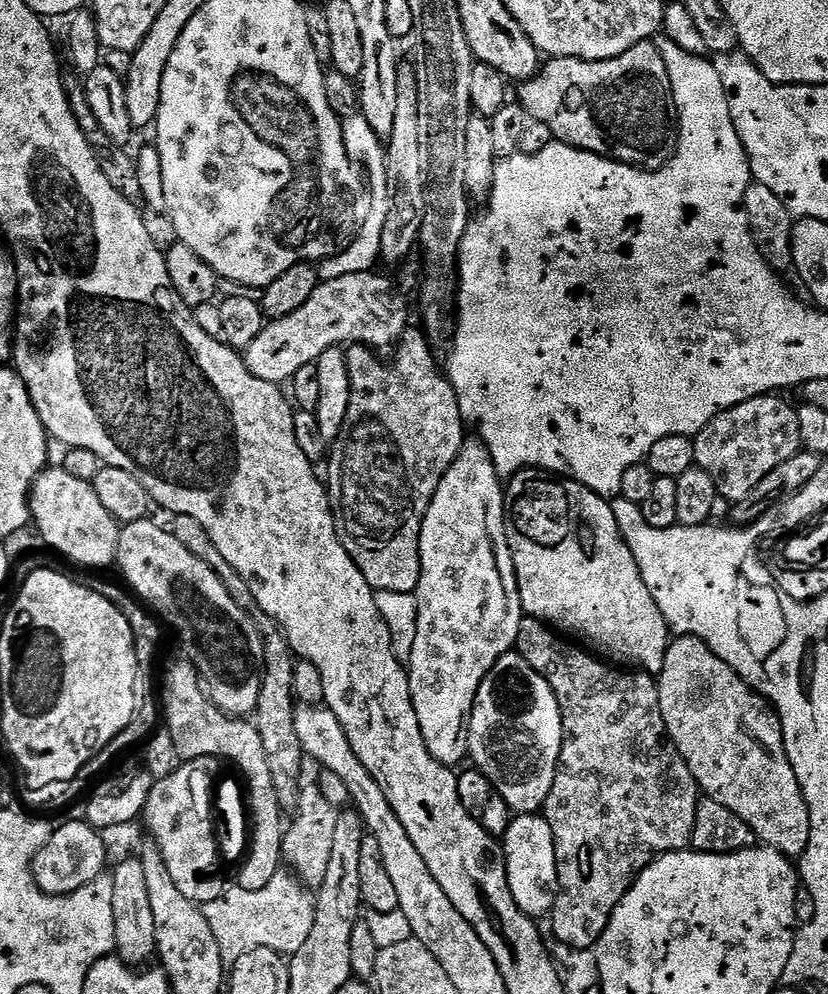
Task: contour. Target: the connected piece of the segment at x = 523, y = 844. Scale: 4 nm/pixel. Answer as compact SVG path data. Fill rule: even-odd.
M540 814L517 815L504 832L502 847L506 874L510 882L510 894L514 894L518 910L533 918L547 917L556 904L556 894L560 891L554 834L548 821Z

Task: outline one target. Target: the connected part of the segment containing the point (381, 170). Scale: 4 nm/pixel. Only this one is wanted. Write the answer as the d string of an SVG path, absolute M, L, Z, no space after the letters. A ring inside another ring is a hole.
M335 70L325 73L324 85L326 86L326 100L330 105L330 110L335 112L336 116L339 116L340 119L344 120L343 142L346 146L347 156L355 163L362 164L362 162L365 162L368 168L366 174L368 177L369 205L366 221L363 223L362 230L359 231L358 238L345 251L340 252L336 256L330 256L319 263L317 275L321 281L345 277L346 274L371 271L376 266L374 264L377 264L380 257L382 231L386 224L386 217L390 212L387 188L387 149L381 137L374 134L364 116L357 114L359 111L359 91L357 85L351 80L351 77L342 75L342 73Z

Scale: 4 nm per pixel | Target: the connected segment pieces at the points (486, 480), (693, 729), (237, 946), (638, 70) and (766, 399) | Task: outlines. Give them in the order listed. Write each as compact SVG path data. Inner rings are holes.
M476 438L465 439L458 458L454 458L454 462L450 466L450 470L446 470L442 482L438 482L438 490L434 490L434 498L426 510L420 531L420 581L414 593L418 606L418 634L414 638L414 650L410 654L410 662L406 665L406 671L410 686L410 698L414 702L414 714L418 714L418 726L422 730L426 750L430 750L430 754L435 760L449 766L457 766L456 764L462 763L469 755L465 736L468 720L472 716L472 707L478 694L478 686L482 686L482 678L486 678L486 674L490 674L494 662L498 662L498 658L502 658L515 649L520 624L526 618L518 594L518 578L514 570L514 558L510 554L508 535L506 534L505 491L505 485L502 483L501 476L496 473L496 467L490 458L487 446Z
M677 635L669 643L658 683L660 685L662 718L668 731L668 738L680 751L680 756L686 762L690 774L694 774L696 786L701 793L707 799L722 802L722 806L726 806L726 810L734 810L734 814L738 814L738 818L742 818L742 822L746 822L746 826L750 826L750 830L756 835L757 841L761 845L778 850L782 855L789 858L803 856L806 846L810 842L810 810L806 806L806 798L798 786L798 778L794 778L794 770L790 766L790 758L786 754L786 746L784 745L785 725L782 723L775 707L759 692L755 692L733 668L726 666L726 662L722 662L722 658L718 658L718 654L714 654L708 643L698 636Z
M281 870L262 890L253 892L232 886L214 902L203 905L203 909L214 938L218 938L225 965L231 966L250 950L265 948L281 954L302 950L314 926L316 902L313 893L291 871Z
M655 43L630 46L626 54L605 60L557 56L549 59L536 75L523 81L519 88L520 104L528 111L527 119L545 123L550 128L553 141L650 172L659 170L676 153L678 125L676 108L672 105L672 87L666 74L666 62L662 62L662 54Z
M776 394L750 398L715 416L694 437L695 467L706 470L714 478L716 495L721 501L744 500L774 466L782 466L786 458L794 458L794 454L802 451L796 408L780 398Z

